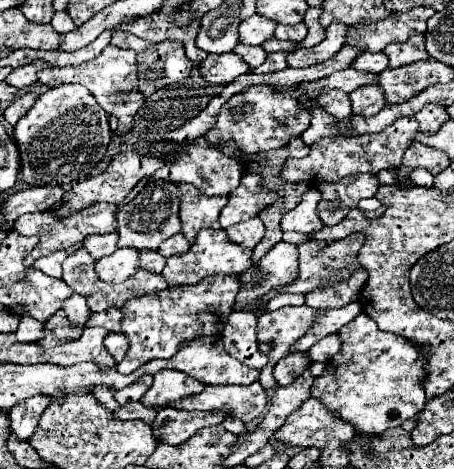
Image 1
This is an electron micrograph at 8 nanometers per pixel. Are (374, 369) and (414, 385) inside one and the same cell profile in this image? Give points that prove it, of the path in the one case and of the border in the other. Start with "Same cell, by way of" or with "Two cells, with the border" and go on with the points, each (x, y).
Same cell, by way of (398, 371)

